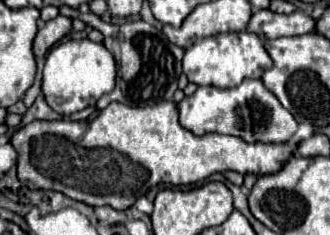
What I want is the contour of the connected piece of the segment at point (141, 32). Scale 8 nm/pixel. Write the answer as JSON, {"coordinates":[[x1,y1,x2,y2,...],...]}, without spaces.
{"coordinates":[[92,17,92,27,104,35,104,47,116,59,116,87,112,93,98,99,96,107,104,109,112,101,124,105,154,105,160,101,170,101,174,91,178,89,178,77,182,73,182,57,184,51,172,45,162,31,156,27,138,21,128,21,122,25,104,23,100,17]]}

